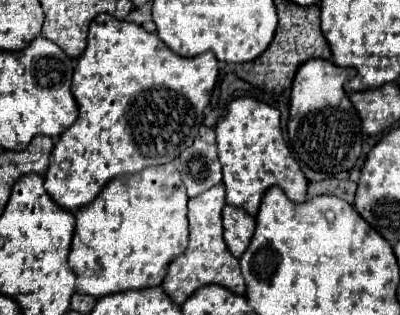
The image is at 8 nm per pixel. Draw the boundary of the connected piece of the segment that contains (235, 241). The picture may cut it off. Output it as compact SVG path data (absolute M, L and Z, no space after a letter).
M224 206L222 224L228 250L234 254L234 258L240 258L254 234L254 218L248 212L242 212L240 208Z

